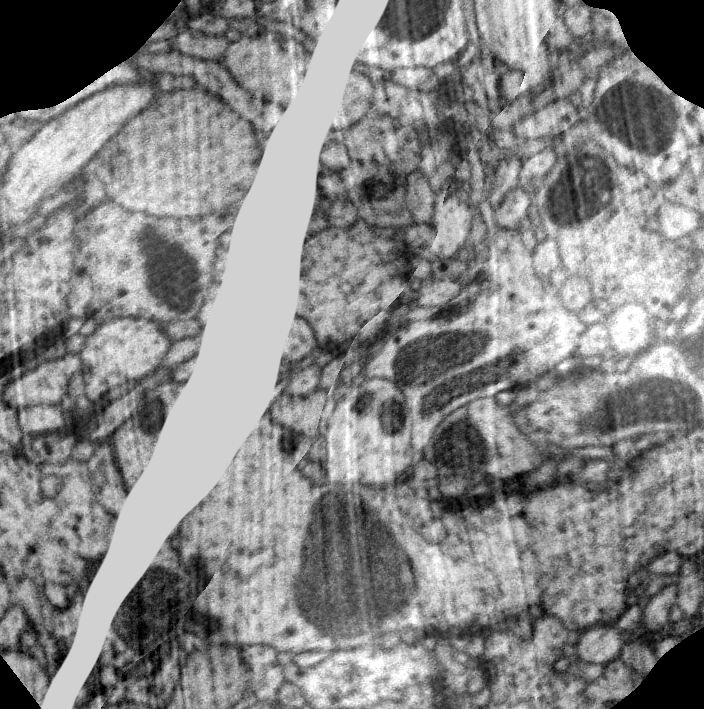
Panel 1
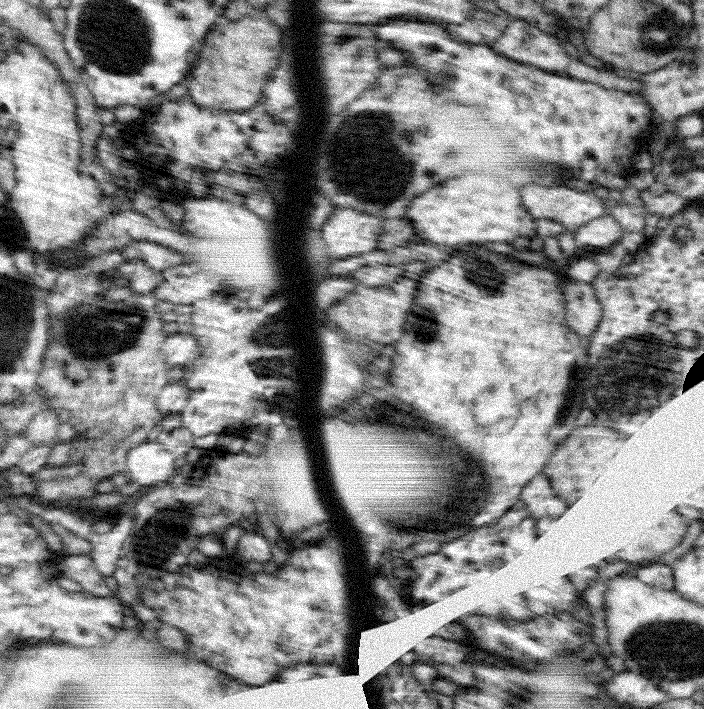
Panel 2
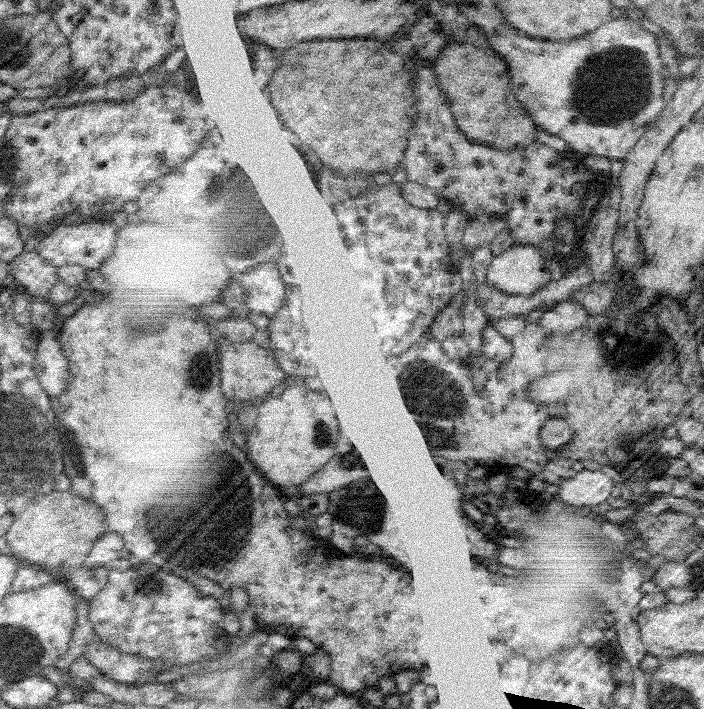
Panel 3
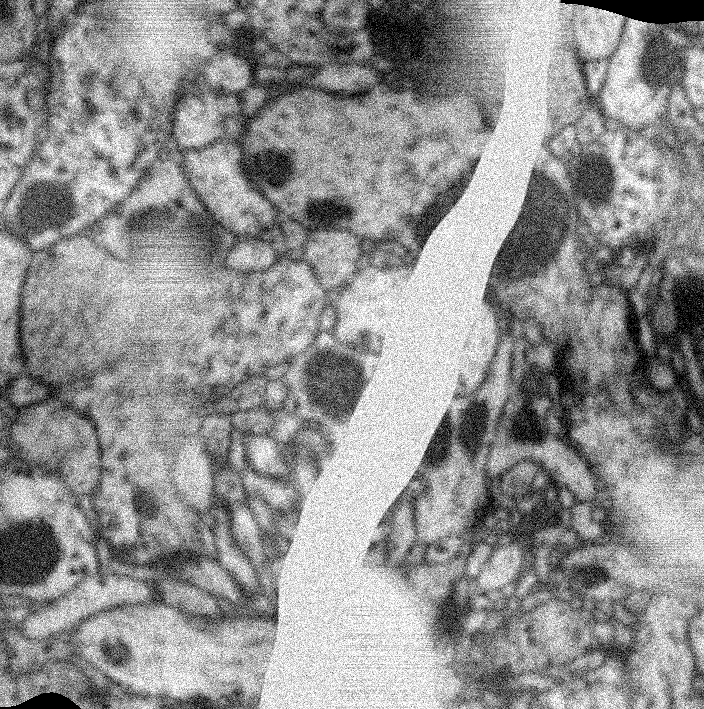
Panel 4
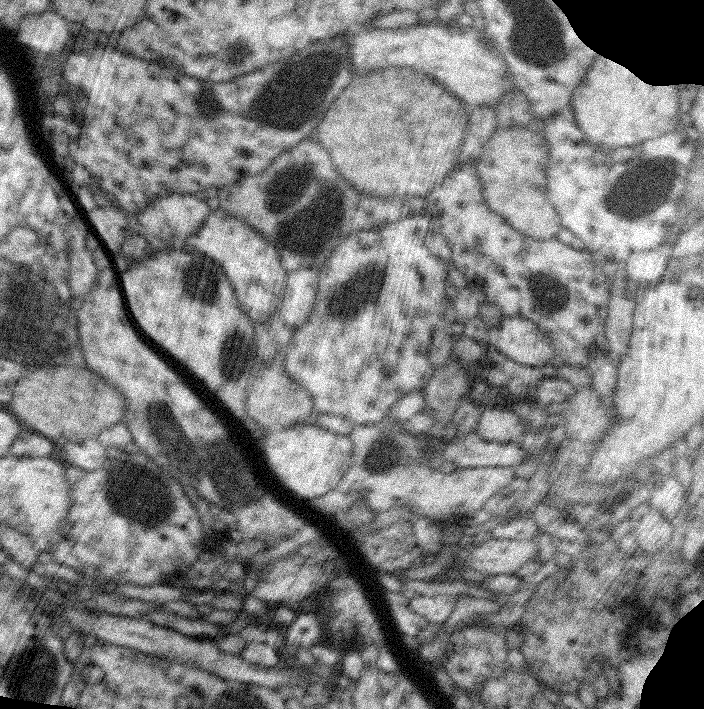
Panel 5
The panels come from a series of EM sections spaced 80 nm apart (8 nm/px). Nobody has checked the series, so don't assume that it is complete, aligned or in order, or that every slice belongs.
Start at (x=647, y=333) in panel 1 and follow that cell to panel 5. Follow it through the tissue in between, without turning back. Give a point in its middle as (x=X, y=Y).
(x=498, y=557)

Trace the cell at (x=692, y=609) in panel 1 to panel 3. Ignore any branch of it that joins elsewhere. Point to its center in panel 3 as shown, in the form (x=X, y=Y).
(x=508, y=685)

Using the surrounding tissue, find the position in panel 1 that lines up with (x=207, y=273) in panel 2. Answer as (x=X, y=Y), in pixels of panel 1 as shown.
(x=489, y=261)

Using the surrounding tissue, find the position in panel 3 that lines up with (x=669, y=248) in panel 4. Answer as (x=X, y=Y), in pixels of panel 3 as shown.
(x=228, y=672)

